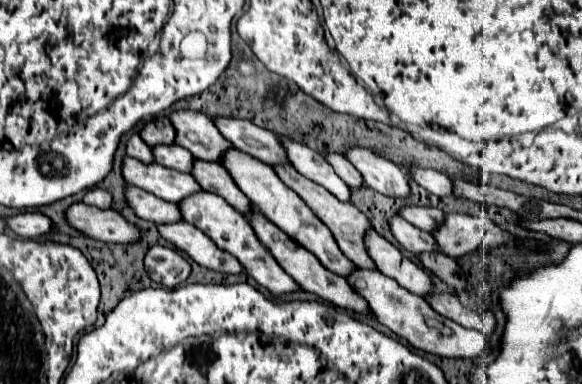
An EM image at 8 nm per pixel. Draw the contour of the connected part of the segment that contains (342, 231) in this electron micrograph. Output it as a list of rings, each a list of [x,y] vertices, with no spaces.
[[[276,164],[276,166],[272,166],[272,168],[274,168],[276,174],[280,176],[280,180],[282,180],[288,188],[292,188],[292,190],[306,202],[306,206],[316,214],[316,218],[322,220],[322,222],[328,226],[328,230],[332,232],[332,236],[334,236],[338,248],[342,250],[342,254],[344,254],[348,260],[352,260],[356,266],[362,266],[362,268],[376,268],[376,266],[372,266],[368,254],[364,252],[364,244],[362,244],[364,230],[368,230],[368,228],[372,228],[372,226],[370,226],[368,218],[366,218],[358,208],[354,208],[350,202],[340,202],[340,200],[336,200],[328,190],[324,190],[322,186],[318,186],[318,184],[314,184],[312,180],[304,178],[302,174],[298,174],[290,164]]]

